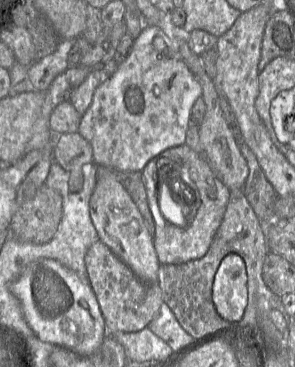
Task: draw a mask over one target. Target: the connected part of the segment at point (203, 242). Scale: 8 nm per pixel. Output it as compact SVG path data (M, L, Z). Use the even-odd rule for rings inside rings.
M187 144L166 149L151 159L142 170L142 176L147 193L148 205L155 225L155 232L153 234L154 247L161 265L181 264L202 258L209 250L213 238L223 220L227 204L230 199L230 189L227 188L219 179L210 164L205 160L204 156L201 156L193 151ZM165 174L173 175L173 179L171 180L176 181L172 181L172 185L174 185L174 183L180 183L180 186L177 185L177 190L172 191L169 188L170 180L168 184L165 183ZM182 186L189 188L190 191L192 191L192 189L194 190L194 193L191 192L188 195L189 202L196 202L195 192L198 193L200 200L200 206L197 212L188 221L186 221L183 216L183 205L185 203L178 201L176 198L176 196L180 196L177 193L180 191Z

